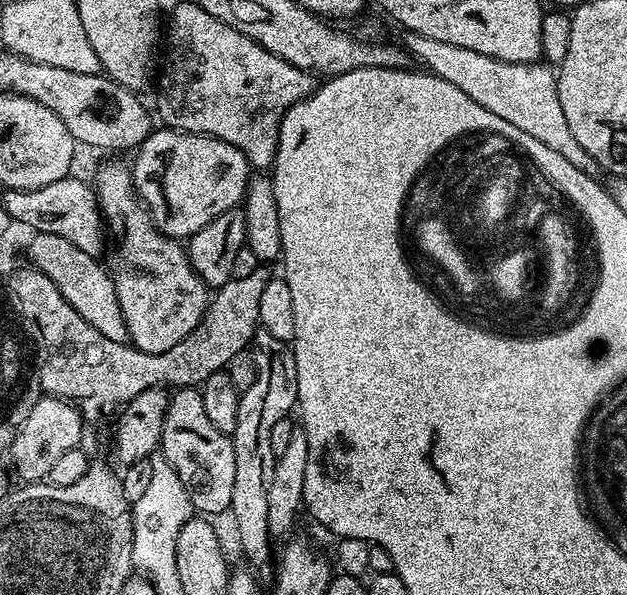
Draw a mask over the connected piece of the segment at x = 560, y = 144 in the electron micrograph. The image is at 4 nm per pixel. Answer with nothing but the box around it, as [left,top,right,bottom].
[401,30,596,167]

